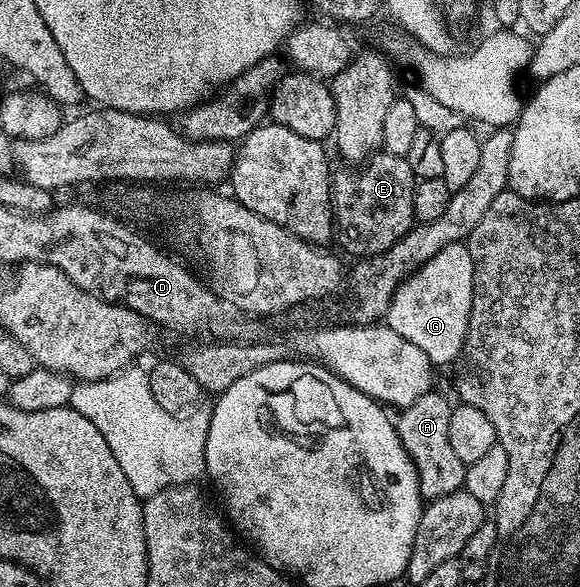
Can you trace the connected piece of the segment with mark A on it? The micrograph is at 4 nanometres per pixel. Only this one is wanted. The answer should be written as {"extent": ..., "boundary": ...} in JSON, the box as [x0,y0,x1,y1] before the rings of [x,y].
{"extent":[395,390,465,501],"boundary":[[[433,390],[422,394],[409,408],[403,409],[395,421],[396,432],[404,443],[409,459],[416,467],[420,479],[420,494],[425,501],[437,500],[451,492],[458,492],[464,486],[465,464],[462,458],[454,454],[450,447],[450,414],[453,405],[448,404],[444,396],[439,396],[439,391]]]}

